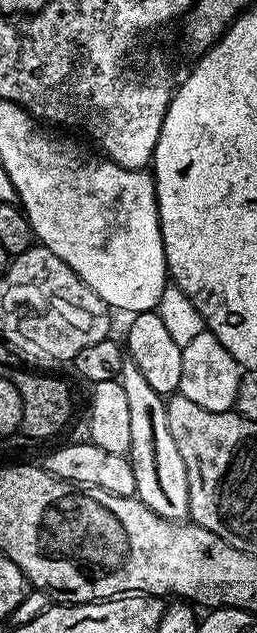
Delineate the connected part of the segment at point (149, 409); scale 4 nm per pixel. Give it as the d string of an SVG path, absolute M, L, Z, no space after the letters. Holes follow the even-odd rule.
M129 360L124 361L117 379L121 388L125 388L125 397L129 403L130 439L127 459L131 461L133 468L133 480L135 481L134 497L141 499L153 512L157 512L162 518L183 520L188 517L186 493L174 494L163 487L163 478L159 475L159 442L155 437L161 434L160 427L167 420L167 403L164 395L153 392L141 376L141 368ZM159 426L159 430L157 427Z

